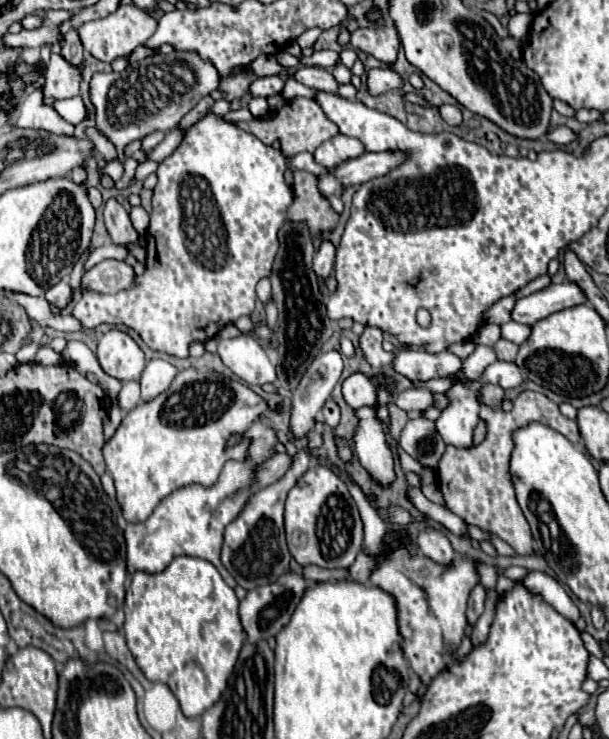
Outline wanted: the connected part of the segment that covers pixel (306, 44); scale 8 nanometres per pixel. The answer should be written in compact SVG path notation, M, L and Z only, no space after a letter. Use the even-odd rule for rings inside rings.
M317 27L309 29L298 37L297 43L301 49L310 48L317 41L321 33L322 31Z

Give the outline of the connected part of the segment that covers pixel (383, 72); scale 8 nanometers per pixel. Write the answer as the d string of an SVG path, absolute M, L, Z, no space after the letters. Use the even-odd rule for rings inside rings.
M392 67L386 69L370 69L368 71L368 87L372 95L380 95L390 89L402 89L404 87L404 75L394 71Z

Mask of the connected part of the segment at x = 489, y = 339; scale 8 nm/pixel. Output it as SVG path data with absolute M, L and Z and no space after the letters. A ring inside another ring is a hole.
M484 323L478 329L478 335L472 339L472 343L482 343L482 345L494 345L500 339L500 327L494 323Z

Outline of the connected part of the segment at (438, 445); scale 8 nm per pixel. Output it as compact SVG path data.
M418 417L406 423L402 429L402 435L398 439L398 445L416 461L420 461L426 467L436 467L438 459L446 451L446 443L436 431L434 421Z

